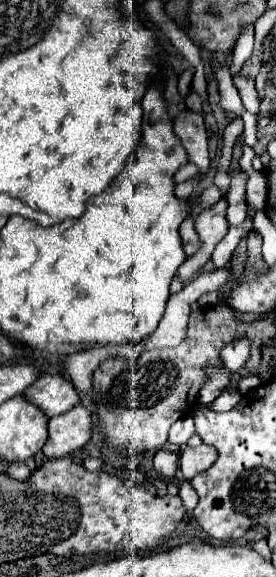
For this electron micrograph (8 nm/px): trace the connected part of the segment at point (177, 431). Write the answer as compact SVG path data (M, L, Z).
M188 415L186 419L180 419L178 423L174 423L174 427L170 427L170 437L168 437L168 441L170 441L172 445L184 447L184 445L188 443L188 439L194 437L194 435L196 435L196 427L194 427L192 417Z

